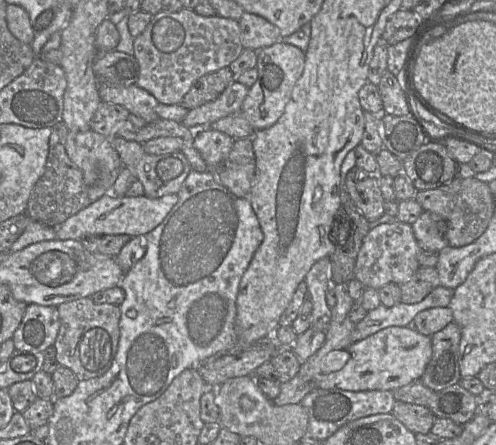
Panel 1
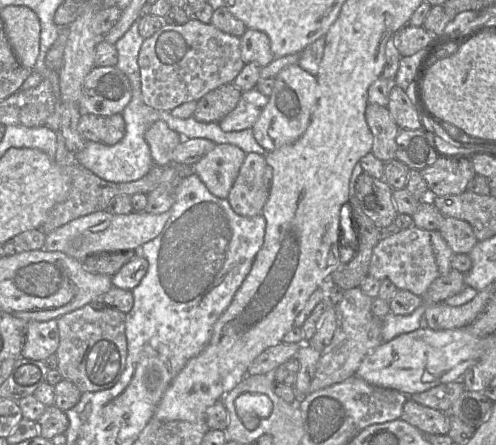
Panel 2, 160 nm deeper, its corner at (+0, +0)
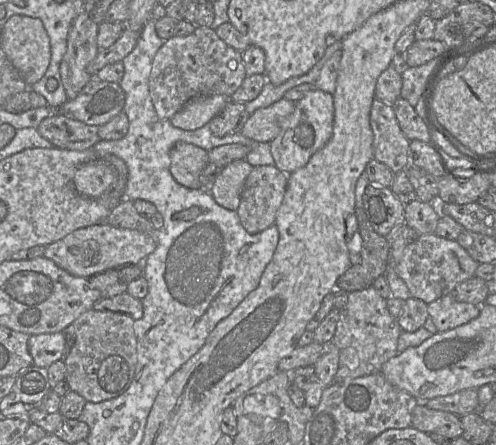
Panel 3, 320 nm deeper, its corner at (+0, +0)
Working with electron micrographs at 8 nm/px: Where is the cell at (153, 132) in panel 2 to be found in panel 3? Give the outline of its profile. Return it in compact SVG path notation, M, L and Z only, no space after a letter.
M177 142L170 157L170 172L179 184L190 189L203 188L199 177L210 163L206 150L190 143Z

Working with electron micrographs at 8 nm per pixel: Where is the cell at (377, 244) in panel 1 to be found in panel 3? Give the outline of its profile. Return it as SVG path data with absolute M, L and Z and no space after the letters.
M423 234L415 242L406 245L402 258L396 265L396 273L407 285L411 297L428 305L451 294L459 283L474 277L478 265L457 241L435 234Z

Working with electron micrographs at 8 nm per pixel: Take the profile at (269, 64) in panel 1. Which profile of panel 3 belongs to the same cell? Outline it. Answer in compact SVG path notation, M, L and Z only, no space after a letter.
M314 88L295 103L295 110L285 120L285 129L270 142L270 151L275 166L290 175L304 167L311 156L320 150L331 138L334 122L333 96L318 88Z

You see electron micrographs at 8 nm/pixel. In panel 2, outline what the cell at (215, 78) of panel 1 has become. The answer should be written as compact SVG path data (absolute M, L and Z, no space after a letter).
M233 83L221 85L197 101L193 117L200 122L219 123L236 108L241 94Z

